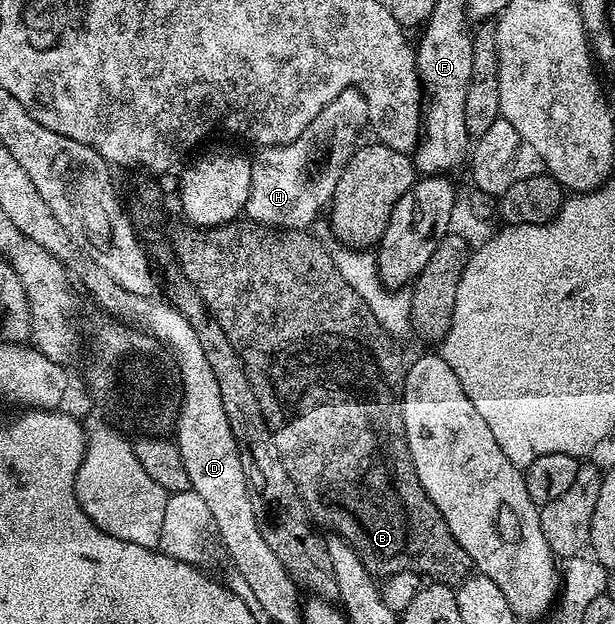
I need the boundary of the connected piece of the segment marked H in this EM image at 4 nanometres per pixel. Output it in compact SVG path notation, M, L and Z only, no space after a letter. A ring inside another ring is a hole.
M351 86L343 89L310 122L310 127L296 141L286 145L276 145L261 147L252 158L250 172L250 194L247 196L247 202L244 205L245 217L255 225L263 226L272 230L283 230L286 232L298 232L307 229L319 214L320 209L324 209L331 203L334 190L337 187L338 179L345 170L350 156L359 147L360 140L358 136L368 123L368 98L359 88ZM326 145L326 172L323 176L315 179L310 178L310 164L318 150Z

